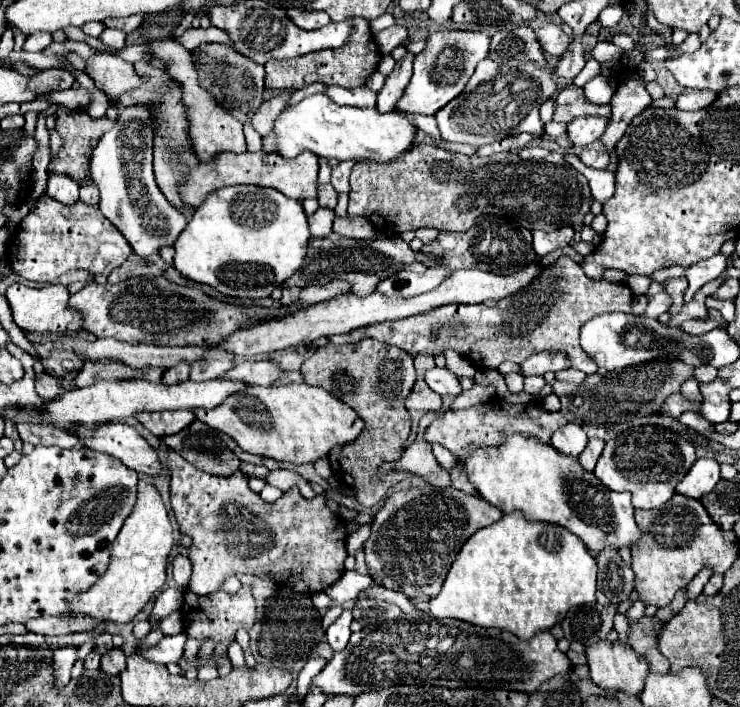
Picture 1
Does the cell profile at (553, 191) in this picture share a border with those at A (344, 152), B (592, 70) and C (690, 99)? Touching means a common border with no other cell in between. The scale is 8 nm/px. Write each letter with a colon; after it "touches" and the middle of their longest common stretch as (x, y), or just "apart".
A: touches (386, 161)
B: apart
C: apart

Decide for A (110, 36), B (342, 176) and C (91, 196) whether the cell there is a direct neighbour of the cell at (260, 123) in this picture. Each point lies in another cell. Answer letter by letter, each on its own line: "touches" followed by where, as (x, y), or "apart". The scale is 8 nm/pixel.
A: apart
B: apart
C: apart

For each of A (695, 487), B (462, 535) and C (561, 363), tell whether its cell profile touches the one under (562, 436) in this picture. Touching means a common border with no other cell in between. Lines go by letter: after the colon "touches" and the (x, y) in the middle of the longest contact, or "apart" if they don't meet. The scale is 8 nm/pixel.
A: apart
B: apart
C: apart

